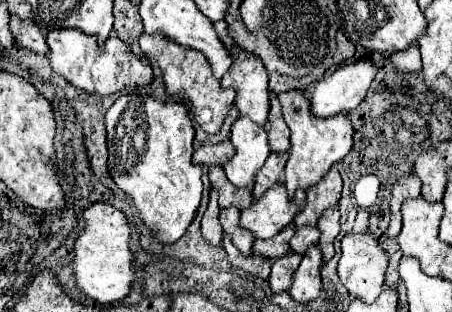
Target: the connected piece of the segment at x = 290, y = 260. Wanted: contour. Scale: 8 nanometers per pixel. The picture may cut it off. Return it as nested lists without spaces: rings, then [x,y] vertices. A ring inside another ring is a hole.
[[[292,251],[292,253],[288,253],[288,255],[284,255],[284,257],[280,257],[272,263],[272,273],[268,277],[268,283],[270,283],[272,291],[280,293],[280,291],[290,289],[292,273],[296,271],[296,265],[300,265],[300,259],[302,259],[302,255]]]

